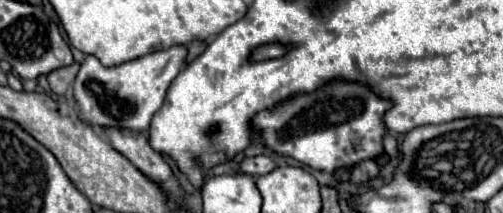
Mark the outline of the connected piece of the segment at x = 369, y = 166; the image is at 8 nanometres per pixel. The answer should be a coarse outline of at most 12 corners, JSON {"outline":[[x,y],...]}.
{"outline":[[375,161],[355,165],[351,181],[367,183],[379,175]]}

